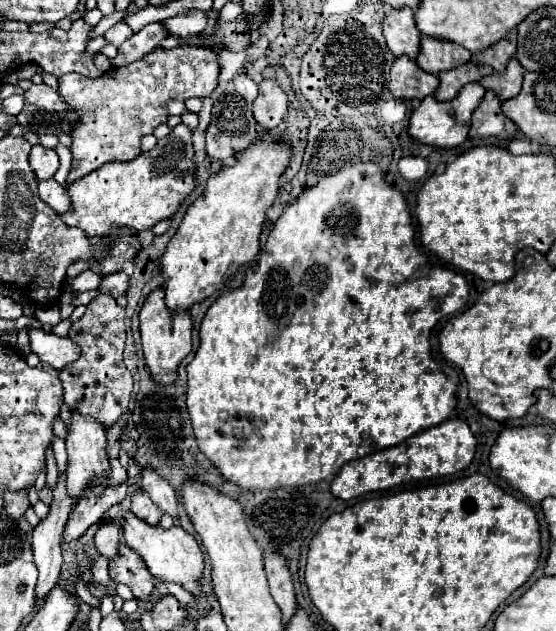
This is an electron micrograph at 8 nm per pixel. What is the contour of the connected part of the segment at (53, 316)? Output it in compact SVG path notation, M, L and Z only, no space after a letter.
M40 307L35 312L35 317L38 318L43 324L48 323L56 326L61 322L59 310L50 310L48 307Z

